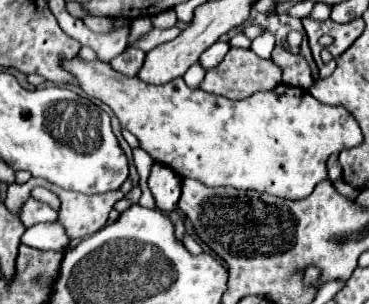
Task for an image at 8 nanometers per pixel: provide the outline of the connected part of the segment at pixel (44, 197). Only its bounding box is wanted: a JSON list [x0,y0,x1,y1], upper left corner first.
[32,189,60,209]

